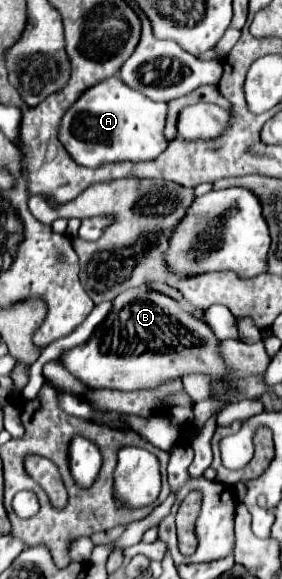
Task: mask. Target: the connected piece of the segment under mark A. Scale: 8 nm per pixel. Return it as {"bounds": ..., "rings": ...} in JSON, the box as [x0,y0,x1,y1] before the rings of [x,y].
{"bounds":[59,75,169,167],"rings":[[[117,75],[87,89],[65,113],[59,127],[59,141],[69,155],[85,167],[105,163],[145,163],[157,159],[169,145],[163,135],[167,103],[151,101],[143,93],[129,89]]]}

